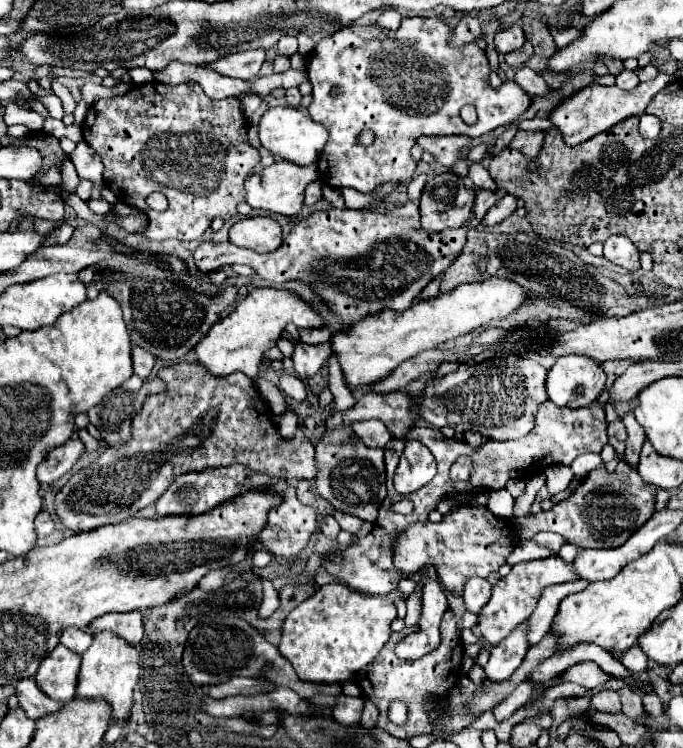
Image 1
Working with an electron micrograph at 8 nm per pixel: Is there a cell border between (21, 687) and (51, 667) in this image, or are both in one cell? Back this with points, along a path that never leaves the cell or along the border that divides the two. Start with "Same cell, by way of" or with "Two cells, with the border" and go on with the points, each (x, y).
Two cells, with the border (34, 677), (38, 688), (46, 696), (49, 696), (52, 700), (62, 702), (63, 705)

